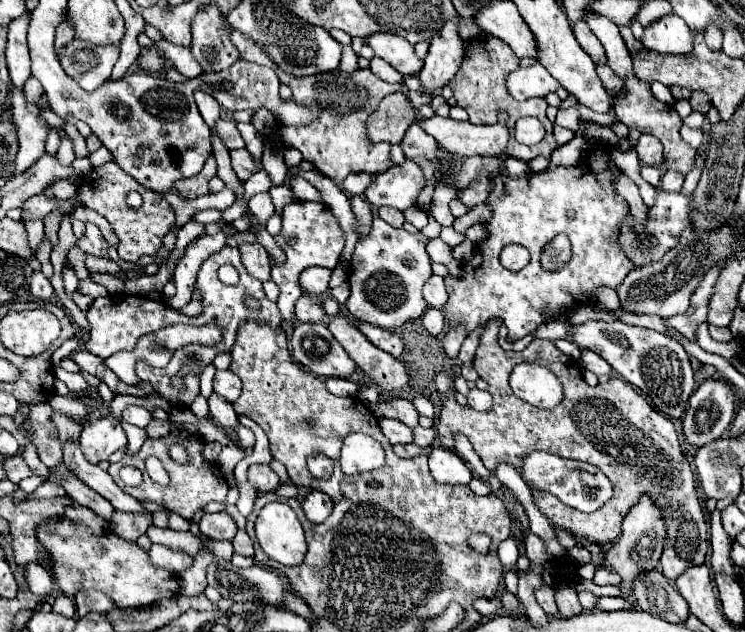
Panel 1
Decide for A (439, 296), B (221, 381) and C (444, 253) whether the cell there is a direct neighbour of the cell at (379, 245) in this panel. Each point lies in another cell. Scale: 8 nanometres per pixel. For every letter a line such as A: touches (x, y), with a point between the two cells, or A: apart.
A: touches (422, 291)
B: apart
C: touches (427, 253)

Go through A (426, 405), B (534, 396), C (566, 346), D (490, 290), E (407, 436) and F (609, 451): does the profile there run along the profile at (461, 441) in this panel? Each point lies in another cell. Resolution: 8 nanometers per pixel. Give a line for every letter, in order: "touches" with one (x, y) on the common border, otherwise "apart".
A: apart
B: apart
C: apart
D: apart
E: apart
F: touches (473, 449)

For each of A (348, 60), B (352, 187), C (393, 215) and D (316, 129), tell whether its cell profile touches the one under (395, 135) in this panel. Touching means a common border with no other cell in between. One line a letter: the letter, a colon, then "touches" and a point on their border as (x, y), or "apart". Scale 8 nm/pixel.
A: apart
B: apart
C: apart
D: touches (368, 118)

